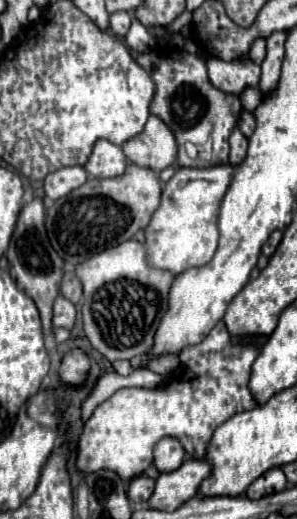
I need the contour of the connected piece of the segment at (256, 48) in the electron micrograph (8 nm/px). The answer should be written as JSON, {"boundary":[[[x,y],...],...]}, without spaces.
{"boundary":[[[255,38],[249,48],[249,58],[255,64],[261,64],[265,60],[265,38]]]}

